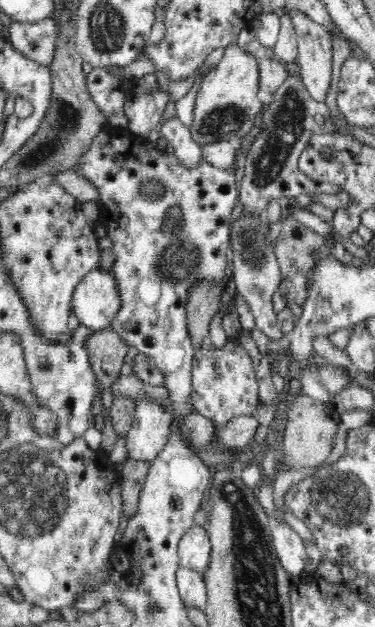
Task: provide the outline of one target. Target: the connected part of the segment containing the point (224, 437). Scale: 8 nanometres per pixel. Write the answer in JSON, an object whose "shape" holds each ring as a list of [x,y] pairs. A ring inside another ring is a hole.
{"shape":[[[256,414],[250,416],[237,416],[230,419],[225,425],[215,428],[215,440],[223,448],[242,448],[253,442],[253,436],[258,428]]]}

